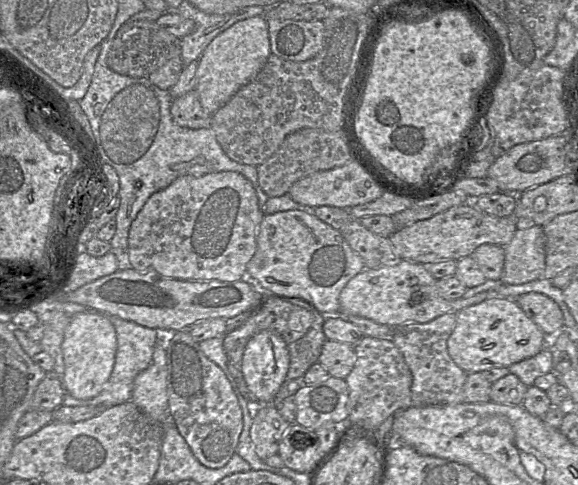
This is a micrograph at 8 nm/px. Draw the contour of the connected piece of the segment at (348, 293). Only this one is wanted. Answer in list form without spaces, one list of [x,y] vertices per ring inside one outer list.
[[[399,259],[376,269],[364,269],[344,286],[339,295],[340,315],[359,316],[395,328],[408,323],[427,323],[446,314],[500,297],[494,291],[484,291],[469,298],[447,300],[440,296],[437,280],[424,265]]]

